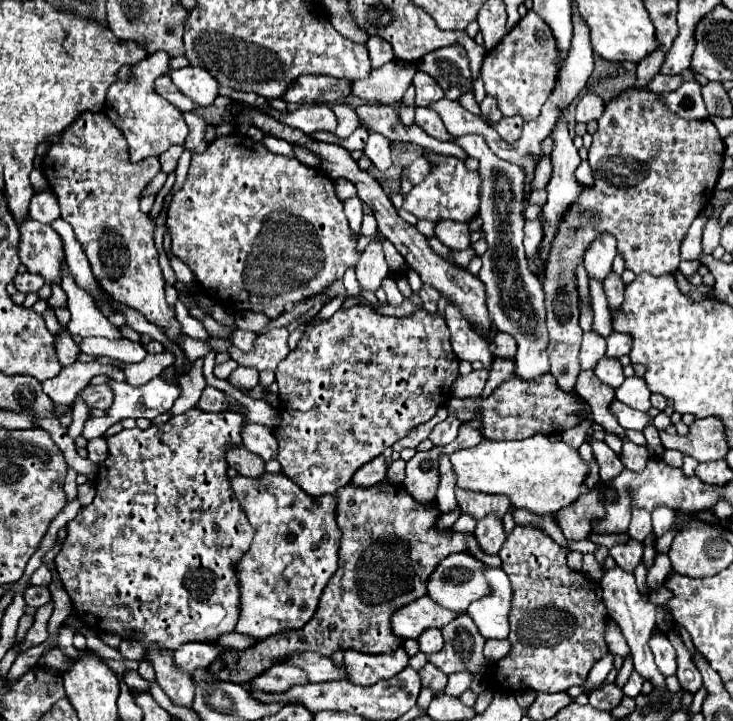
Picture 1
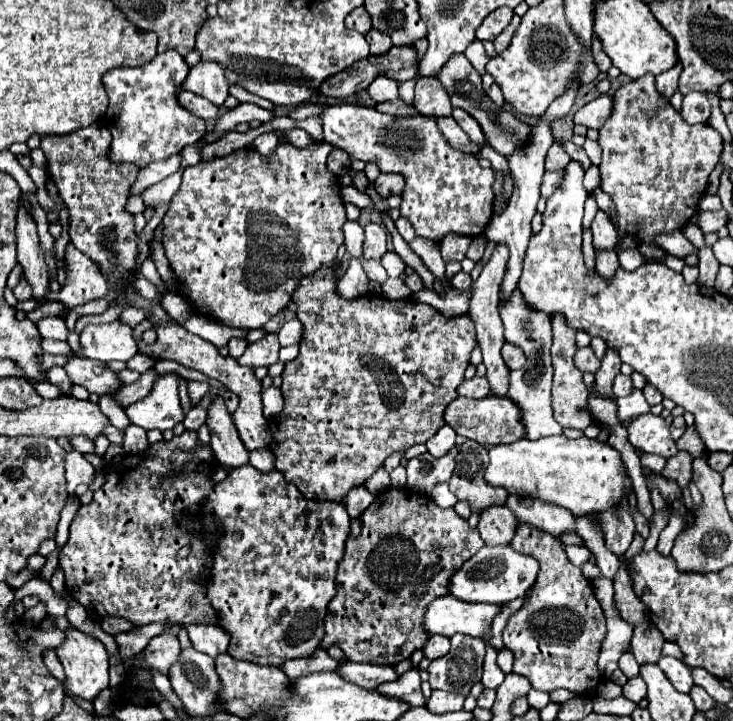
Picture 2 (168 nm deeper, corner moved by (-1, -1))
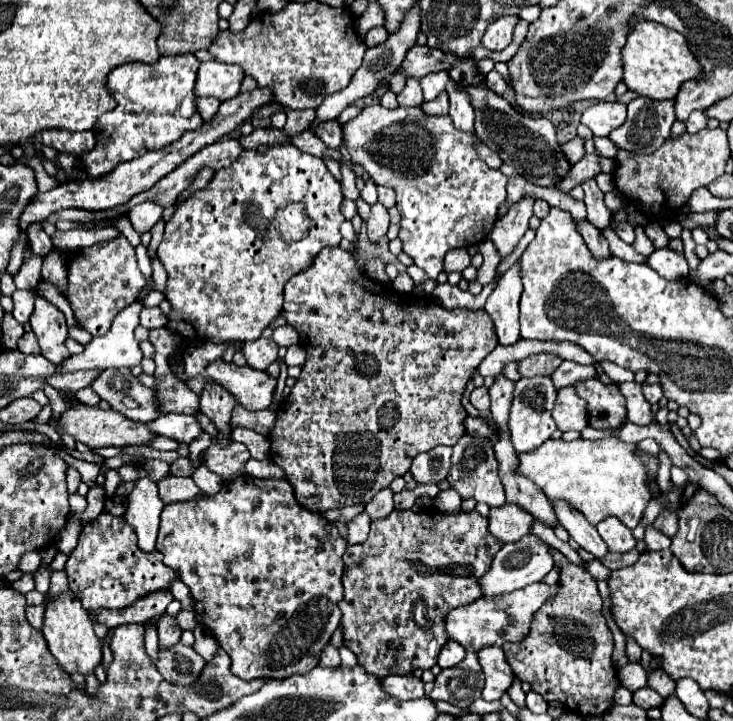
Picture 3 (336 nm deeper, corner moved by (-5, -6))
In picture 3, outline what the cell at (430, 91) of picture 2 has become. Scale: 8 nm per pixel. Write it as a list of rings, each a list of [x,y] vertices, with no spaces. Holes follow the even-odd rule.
[[[448,92],[438,94],[434,100],[424,102],[420,108],[422,108],[424,114],[428,114],[428,116],[446,116],[446,114],[448,114]]]

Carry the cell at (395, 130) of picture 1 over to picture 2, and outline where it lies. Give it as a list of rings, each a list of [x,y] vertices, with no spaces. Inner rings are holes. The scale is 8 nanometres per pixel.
[[[400,97],[394,99],[394,101],[388,101],[388,103],[380,103],[380,105],[376,105],[376,109],[380,113],[392,115],[392,117],[412,117],[412,115],[418,113],[412,103],[404,103]]]

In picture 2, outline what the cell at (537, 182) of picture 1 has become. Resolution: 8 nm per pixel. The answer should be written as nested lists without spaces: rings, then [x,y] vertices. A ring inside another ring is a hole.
[[[554,139],[552,147],[548,149],[548,155],[546,155],[546,169],[548,171],[558,171],[558,169],[564,169],[570,161],[570,155],[564,151],[562,147],[562,141],[560,139]]]

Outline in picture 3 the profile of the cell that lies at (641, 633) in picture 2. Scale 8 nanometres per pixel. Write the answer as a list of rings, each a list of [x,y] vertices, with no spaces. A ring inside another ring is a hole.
[[[650,670],[648,672],[648,686],[652,686],[656,692],[660,692],[664,698],[674,694],[674,680],[670,680],[670,676],[662,670]]]

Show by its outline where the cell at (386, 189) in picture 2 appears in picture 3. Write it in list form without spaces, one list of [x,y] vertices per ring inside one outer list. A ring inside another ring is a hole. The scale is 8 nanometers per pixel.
[[[378,186],[378,202],[382,206],[386,206],[386,208],[394,206],[396,204],[396,192],[392,188],[388,188],[388,186]]]

